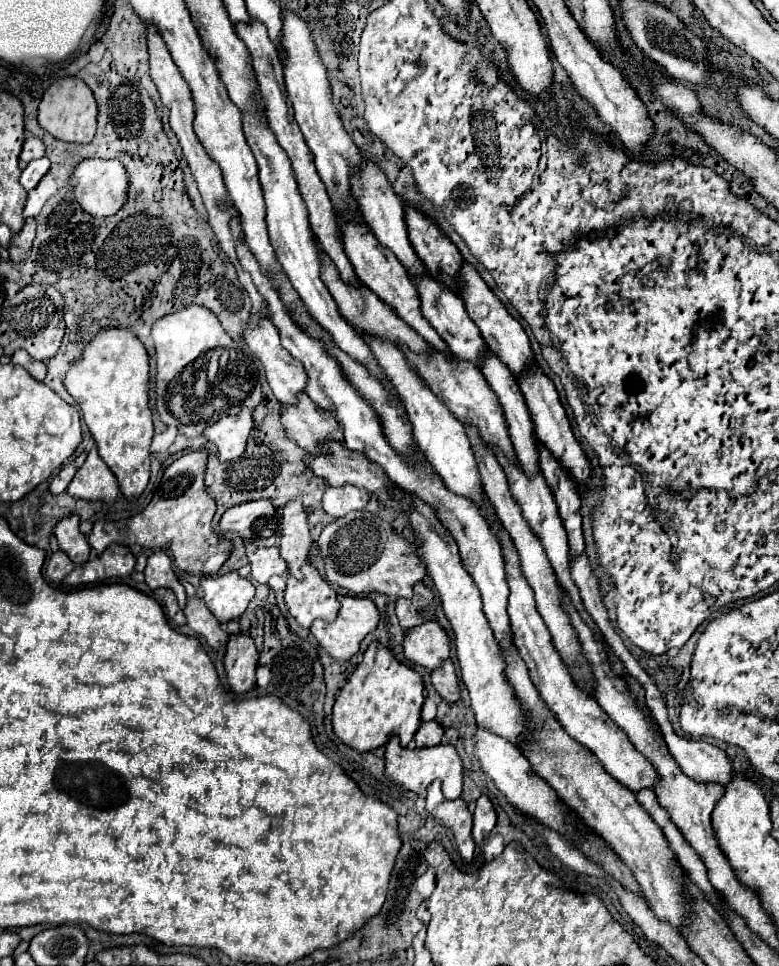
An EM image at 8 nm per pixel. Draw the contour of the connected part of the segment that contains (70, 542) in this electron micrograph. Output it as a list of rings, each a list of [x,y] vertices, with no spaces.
[[[68,515],[68,517],[64,517],[64,519],[58,521],[58,525],[54,527],[54,535],[58,539],[60,549],[76,565],[82,565],[90,557],[90,545],[86,541],[86,535],[80,533],[78,523],[80,523],[80,517],[78,515]]]

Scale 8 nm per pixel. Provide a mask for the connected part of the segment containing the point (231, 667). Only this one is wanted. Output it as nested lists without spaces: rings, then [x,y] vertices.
[[[246,633],[230,635],[224,655],[224,667],[228,685],[236,695],[242,695],[254,687],[256,663],[258,663],[258,651],[254,647],[254,639]]]

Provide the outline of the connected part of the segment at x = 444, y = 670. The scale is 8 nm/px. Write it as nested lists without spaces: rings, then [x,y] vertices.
[[[450,659],[444,661],[442,667],[432,671],[432,683],[436,691],[442,695],[442,699],[446,699],[448,703],[456,703],[460,699],[460,685],[458,685],[454,663]]]

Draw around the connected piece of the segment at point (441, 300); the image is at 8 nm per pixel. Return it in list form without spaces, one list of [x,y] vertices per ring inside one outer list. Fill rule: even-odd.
[[[418,275],[412,279],[420,301],[422,301],[422,315],[426,317],[426,321],[436,329],[436,333],[444,339],[444,343],[448,345],[448,349],[464,359],[464,361],[472,361],[474,365],[478,365],[480,357],[486,353],[486,343],[478,331],[478,327],[474,325],[474,321],[468,317],[466,309],[464,309],[464,301],[460,297],[454,297],[454,293],[450,293],[450,289],[442,289],[442,285],[438,285],[438,281],[434,281],[434,277],[426,275]]]

